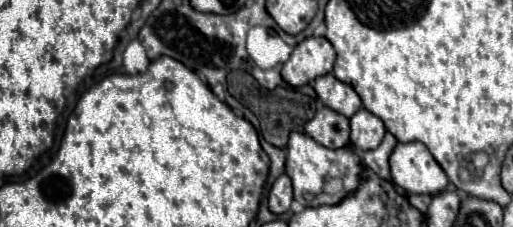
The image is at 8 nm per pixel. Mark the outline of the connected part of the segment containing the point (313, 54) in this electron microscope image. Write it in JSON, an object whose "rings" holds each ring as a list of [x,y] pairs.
{"rings":[[[308,37],[302,43],[298,43],[290,55],[290,59],[282,65],[282,79],[292,85],[292,87],[300,87],[300,85],[308,85],[312,83],[316,77],[326,75],[332,71],[332,65],[336,61],[336,51],[332,47],[332,43],[326,37]]]}

